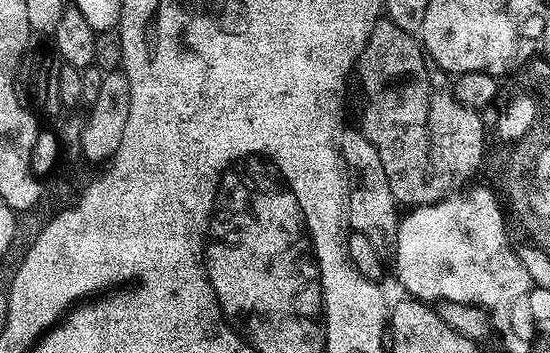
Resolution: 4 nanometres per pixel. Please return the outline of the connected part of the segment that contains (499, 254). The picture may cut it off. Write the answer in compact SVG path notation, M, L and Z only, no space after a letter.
M471 190L470 195L465 193L454 193L449 197L440 200L438 203L428 204L426 206L415 206L409 213L403 214L398 224L398 238L394 240L392 256L394 255L394 271L398 274L398 279L402 282L402 287L407 296L420 299L423 301L445 301L448 303L469 303L475 307L494 307L494 311L502 311L514 295L522 295L526 291L526 276L531 274L529 266L514 263L515 253L510 255L511 251L506 251L506 239L502 239L502 223L498 223L498 211L494 206L493 199L490 195L481 191Z

